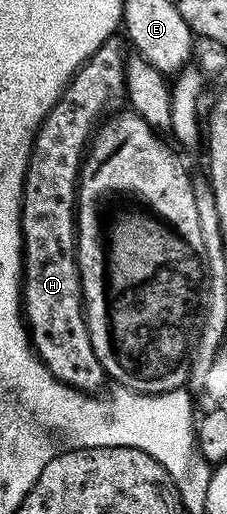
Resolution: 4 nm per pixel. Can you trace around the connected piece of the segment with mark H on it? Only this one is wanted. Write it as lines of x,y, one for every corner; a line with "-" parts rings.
115,36
102,44
74,74
35,135
30,167
22,187
22,308
30,341
42,363
58,379
87,392
101,391
108,375
92,346
86,308
82,305
76,225
78,176
96,127
107,115
117,111
121,102
127,101
127,59
127,43

